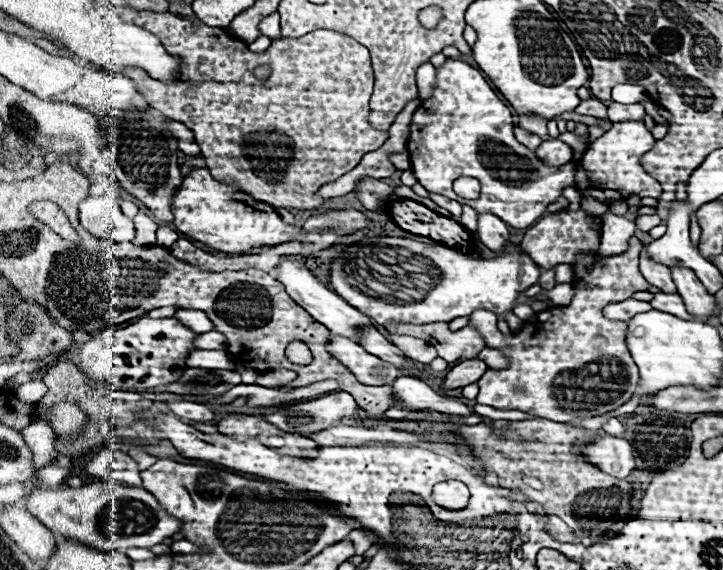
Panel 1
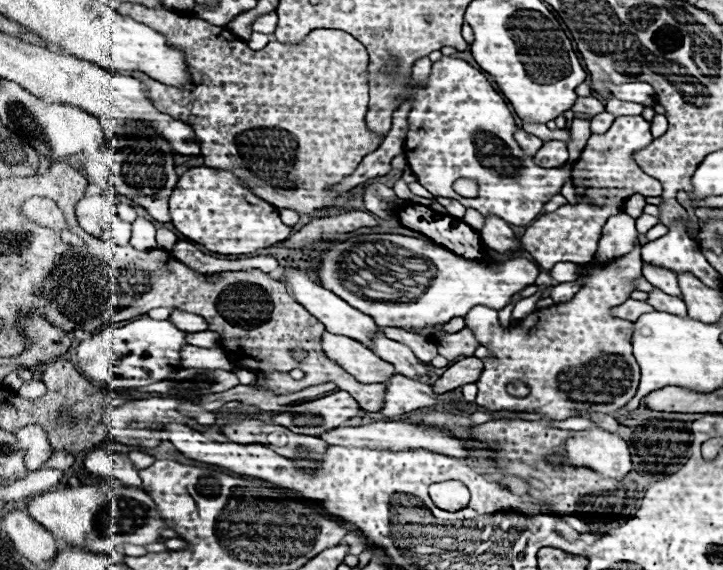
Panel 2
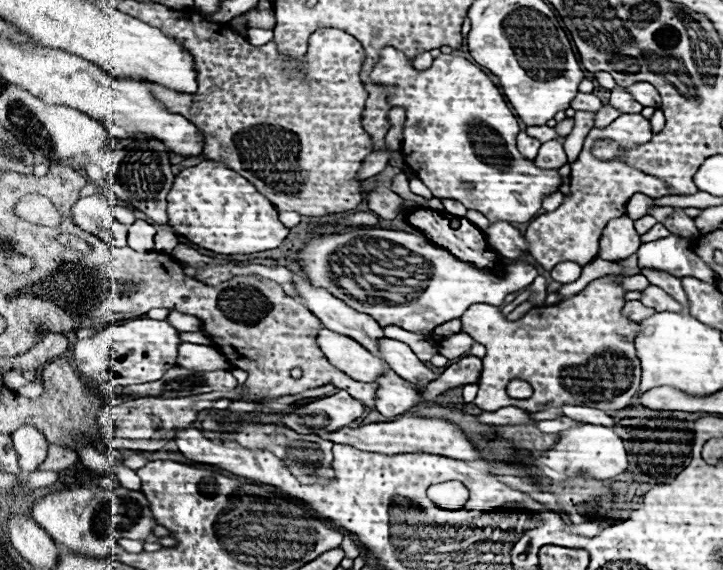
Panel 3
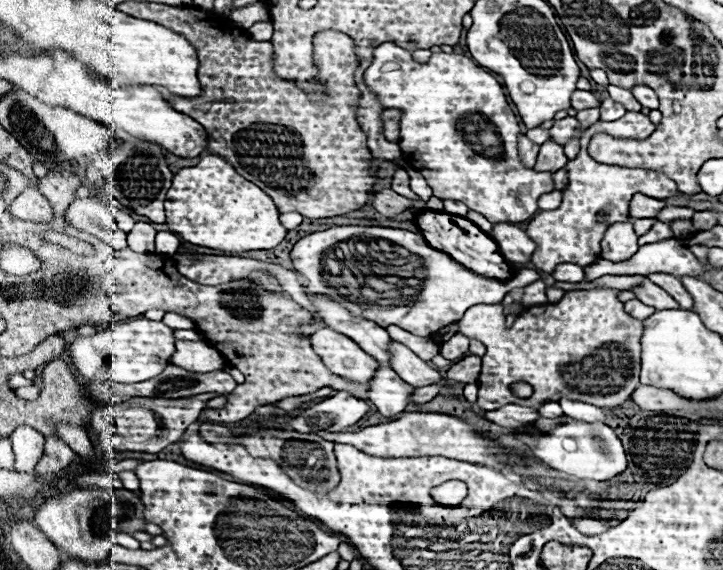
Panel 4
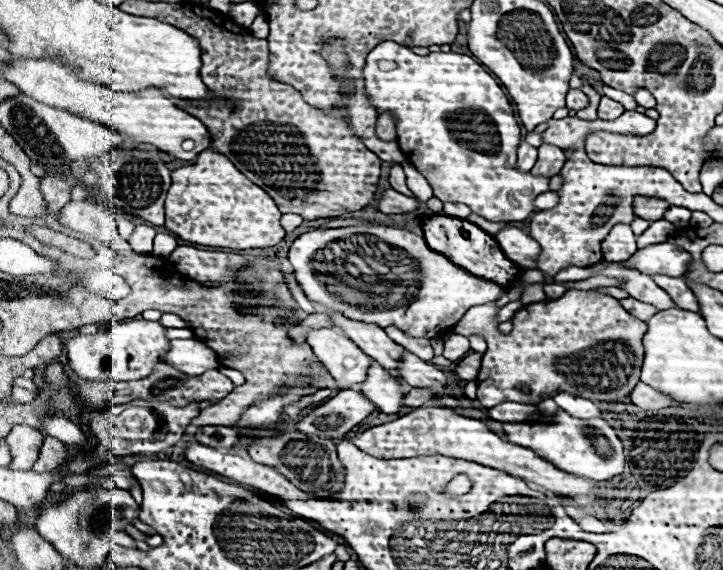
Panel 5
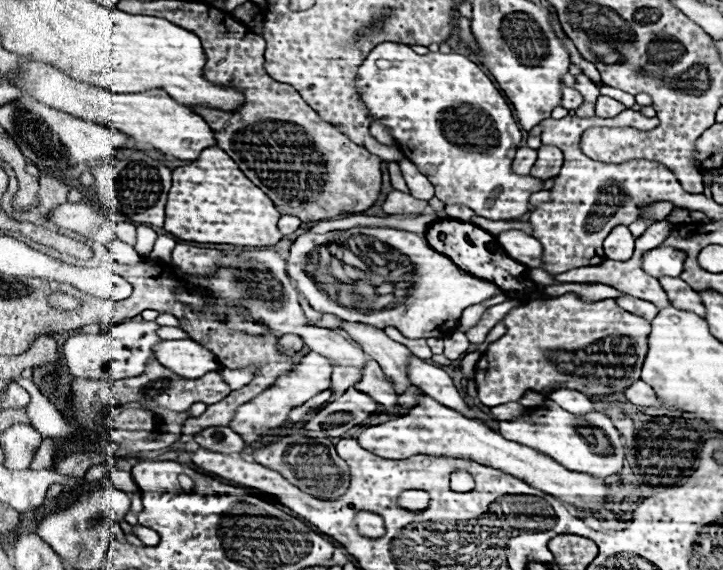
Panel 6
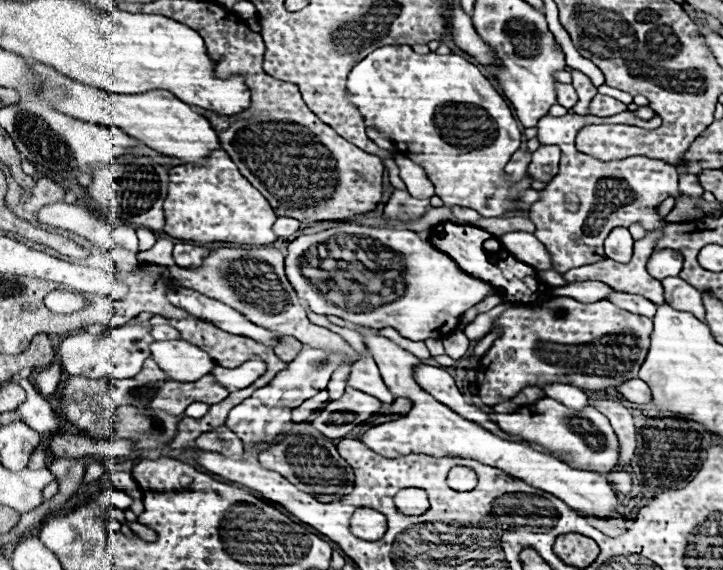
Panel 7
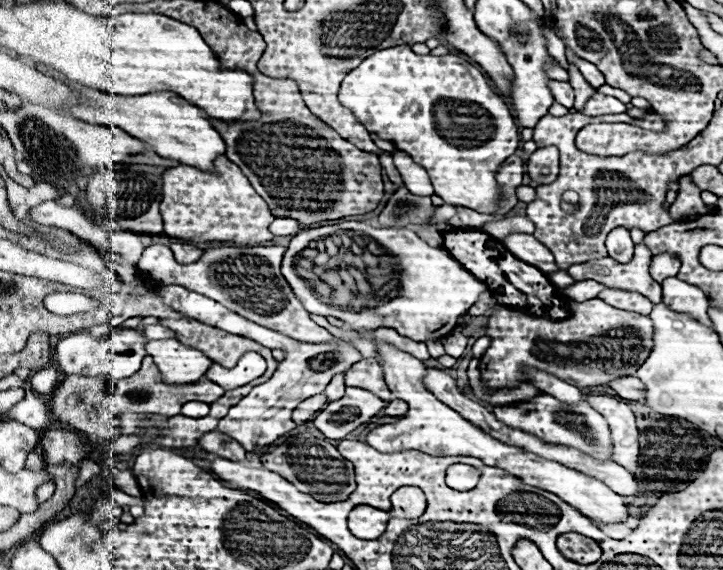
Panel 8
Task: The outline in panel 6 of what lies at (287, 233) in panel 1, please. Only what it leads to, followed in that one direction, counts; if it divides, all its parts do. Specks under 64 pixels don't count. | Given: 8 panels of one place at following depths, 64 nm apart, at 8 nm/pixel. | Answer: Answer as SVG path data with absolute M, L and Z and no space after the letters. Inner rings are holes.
M206 148L198 160L172 170L164 230L180 240L232 246L274 246L282 240L276 228L280 214L220 148Z

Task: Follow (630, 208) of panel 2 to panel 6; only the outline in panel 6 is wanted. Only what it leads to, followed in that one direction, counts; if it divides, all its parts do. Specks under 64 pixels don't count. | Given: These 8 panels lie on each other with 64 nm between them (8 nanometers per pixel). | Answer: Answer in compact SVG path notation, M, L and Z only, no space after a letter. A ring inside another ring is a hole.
M658 202L658 204L650 204L650 206L644 206L642 208L642 214L646 218L652 218L652 220L664 220L670 212L672 212L672 204L670 202Z

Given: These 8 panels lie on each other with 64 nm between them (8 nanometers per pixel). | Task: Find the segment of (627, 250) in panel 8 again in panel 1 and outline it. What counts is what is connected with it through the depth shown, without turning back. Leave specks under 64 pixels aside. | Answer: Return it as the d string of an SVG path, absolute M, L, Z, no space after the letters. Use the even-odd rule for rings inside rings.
M608 212L602 218L602 240L598 254L602 256L616 256L622 254L636 232L636 224L626 216L618 216Z

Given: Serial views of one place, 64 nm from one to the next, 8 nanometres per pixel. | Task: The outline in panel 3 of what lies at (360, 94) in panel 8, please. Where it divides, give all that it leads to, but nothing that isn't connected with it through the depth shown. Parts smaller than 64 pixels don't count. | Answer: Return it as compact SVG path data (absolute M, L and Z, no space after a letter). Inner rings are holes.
M386 46L380 50L380 60L370 72L374 84L386 88L388 104L406 110L402 156L406 164L420 176L420 180L432 190L436 198L452 198L462 202L468 210L482 212L490 222L530 222L542 208L542 198L556 192L560 176L556 170L540 170L516 148L516 136L520 132L516 116L510 112L498 86L476 64L462 56L440 54L426 70L416 70L404 52Z

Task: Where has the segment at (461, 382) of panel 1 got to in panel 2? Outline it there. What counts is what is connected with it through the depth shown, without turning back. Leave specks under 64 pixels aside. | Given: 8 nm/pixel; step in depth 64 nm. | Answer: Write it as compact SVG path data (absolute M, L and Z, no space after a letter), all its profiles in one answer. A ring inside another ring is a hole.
M476 356L462 358L458 362L454 362L452 366L448 366L446 372L432 384L434 394L444 394L444 392L454 390L458 386L472 384L478 380L482 370L484 370L484 364L480 358L476 358Z

